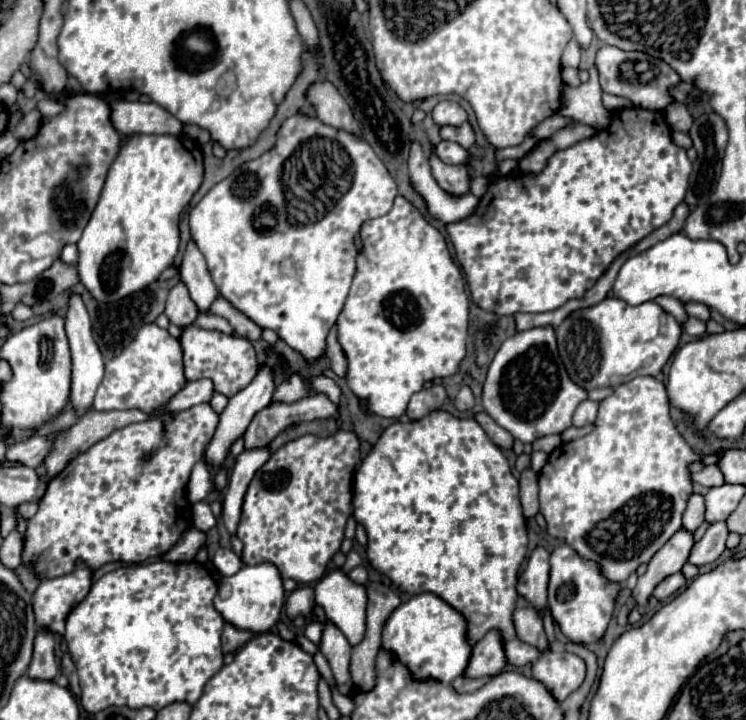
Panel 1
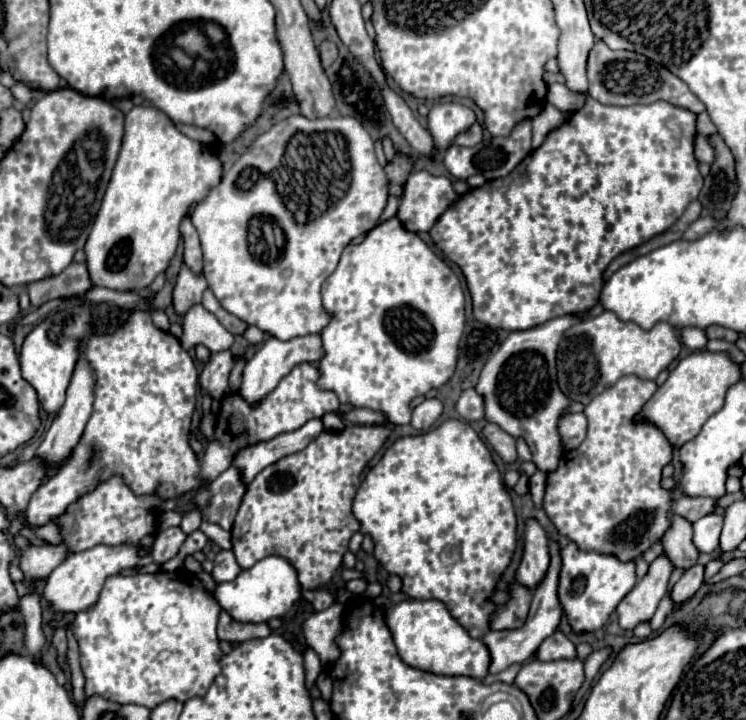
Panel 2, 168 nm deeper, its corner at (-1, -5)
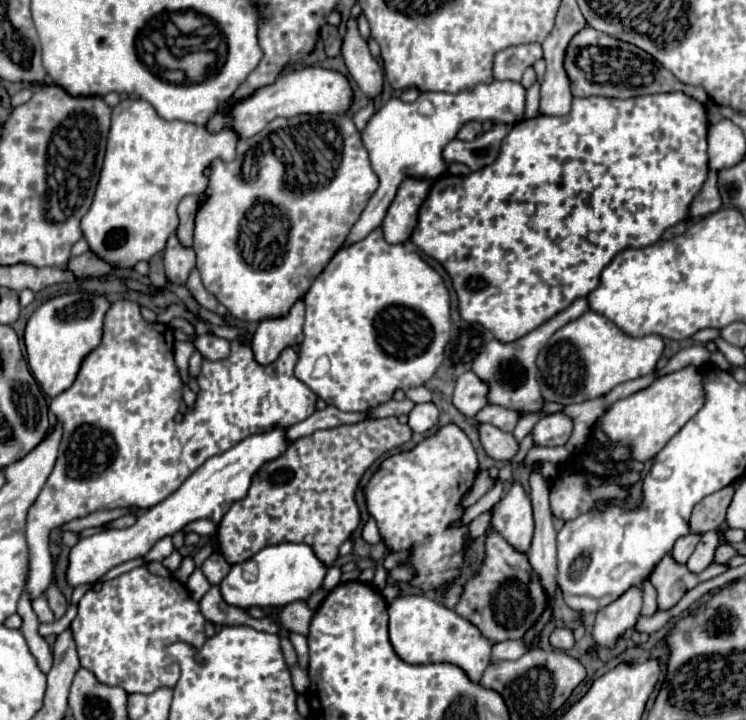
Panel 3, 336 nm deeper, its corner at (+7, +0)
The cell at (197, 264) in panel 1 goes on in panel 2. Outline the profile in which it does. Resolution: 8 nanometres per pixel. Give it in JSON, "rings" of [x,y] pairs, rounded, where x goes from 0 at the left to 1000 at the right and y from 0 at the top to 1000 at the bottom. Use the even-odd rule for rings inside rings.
{"rings":[[[249,297],[241,308],[241,322],[247,331],[247,364],[252,372],[260,378],[271,378],[271,347],[268,347],[268,333],[265,322],[255,308],[255,300]]]}

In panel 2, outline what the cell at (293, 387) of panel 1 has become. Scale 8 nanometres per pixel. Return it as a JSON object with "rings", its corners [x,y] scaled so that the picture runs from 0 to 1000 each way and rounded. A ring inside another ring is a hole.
{"rings":[[[180,431],[174,433],[172,444],[155,461],[121,469],[115,481],[115,500],[129,522],[123,578],[94,639],[80,650],[80,656],[64,672],[59,672],[54,681],[43,686],[40,700],[38,700],[38,728],[40,731],[59,731],[75,722],[78,717],[83,717],[83,711],[88,711],[94,700],[99,700],[99,694],[123,683],[131,672],[142,669],[150,661],[164,661],[166,672],[182,689],[209,686],[214,694],[228,694],[228,692],[260,683],[271,678],[276,669],[284,669],[292,658],[298,658],[311,644],[314,631],[324,625],[327,619],[365,611],[367,606],[381,603],[381,600],[394,600],[413,583],[432,581],[434,575],[450,572],[456,567],[456,558],[448,544],[426,542],[424,536],[426,522],[429,522],[426,514],[413,503],[399,506],[389,514],[389,519],[383,519],[375,528],[375,533],[362,544],[362,550],[354,550],[346,561],[332,561],[319,544],[300,550],[295,558],[295,572],[290,578],[287,608],[279,614],[276,631],[265,636],[260,625],[255,622],[252,603],[249,603],[255,597],[255,583],[260,572],[265,517],[260,511],[255,492],[241,481],[236,467],[209,456],[198,433]]]}

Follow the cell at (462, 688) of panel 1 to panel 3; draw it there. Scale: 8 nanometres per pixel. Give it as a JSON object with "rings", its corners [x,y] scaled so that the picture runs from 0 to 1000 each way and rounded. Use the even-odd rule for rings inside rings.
{"rings":[[[673,890],[660,896],[660,921],[694,915],[708,904],[708,899],[700,890]]]}

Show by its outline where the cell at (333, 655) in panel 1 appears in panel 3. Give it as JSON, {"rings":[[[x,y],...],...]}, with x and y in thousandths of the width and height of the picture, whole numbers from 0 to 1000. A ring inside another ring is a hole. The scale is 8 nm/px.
{"rings":[[[410,835],[386,838],[375,849],[375,865],[378,865],[378,871],[383,871],[391,879],[413,882],[418,860],[421,860],[421,849],[410,840]]]}

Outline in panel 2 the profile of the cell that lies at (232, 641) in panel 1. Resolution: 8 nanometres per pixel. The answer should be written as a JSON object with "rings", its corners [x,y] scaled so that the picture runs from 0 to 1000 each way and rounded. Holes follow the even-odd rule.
{"rings":[[[295,850],[295,861],[292,861],[292,886],[319,894],[327,889],[338,889],[338,886],[354,886],[362,883],[365,875],[357,864],[351,867],[327,867],[327,864],[316,864],[306,850]]]}

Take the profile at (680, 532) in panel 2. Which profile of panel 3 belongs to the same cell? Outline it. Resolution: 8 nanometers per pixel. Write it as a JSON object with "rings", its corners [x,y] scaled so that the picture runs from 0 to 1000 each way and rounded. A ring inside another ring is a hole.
{"rings":[[[898,768],[890,771],[871,796],[871,807],[882,821],[882,846],[903,843],[922,818],[933,815],[938,807],[946,807],[971,796],[973,790],[976,790],[973,785],[954,782],[952,788],[946,788],[946,793],[930,799],[920,790],[920,785],[909,782]]]}

